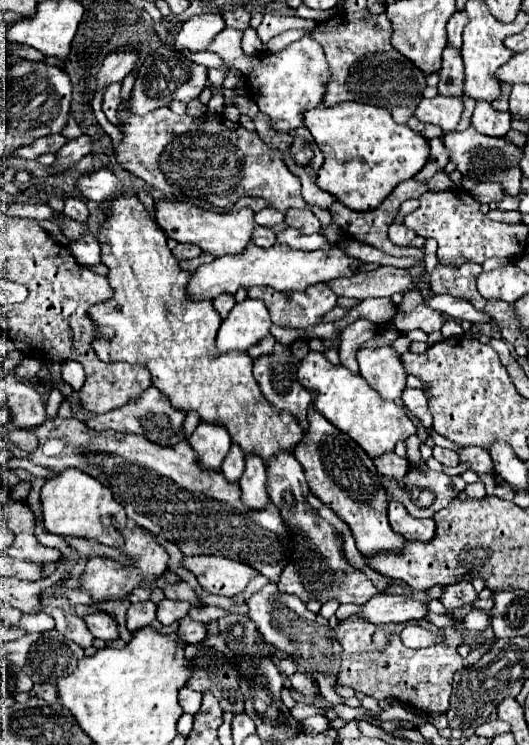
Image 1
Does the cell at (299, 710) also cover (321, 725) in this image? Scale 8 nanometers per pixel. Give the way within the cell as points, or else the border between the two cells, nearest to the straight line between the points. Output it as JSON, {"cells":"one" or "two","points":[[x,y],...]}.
{"cells":"two","points":[[300,722],[306,719],[306,717],[311,717],[312,715],[324,713]]}

